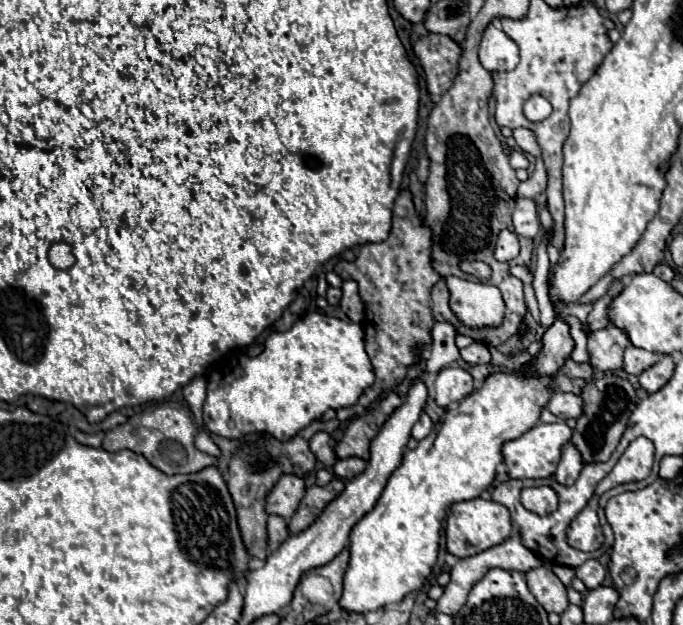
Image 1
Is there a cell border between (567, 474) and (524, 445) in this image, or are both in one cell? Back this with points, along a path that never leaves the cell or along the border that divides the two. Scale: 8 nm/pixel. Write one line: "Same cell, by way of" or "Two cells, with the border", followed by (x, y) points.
Two cells, with the border (554, 476), (558, 463), (561, 459), (562, 449), (566, 446), (566, 443), (569, 443), (571, 440)

